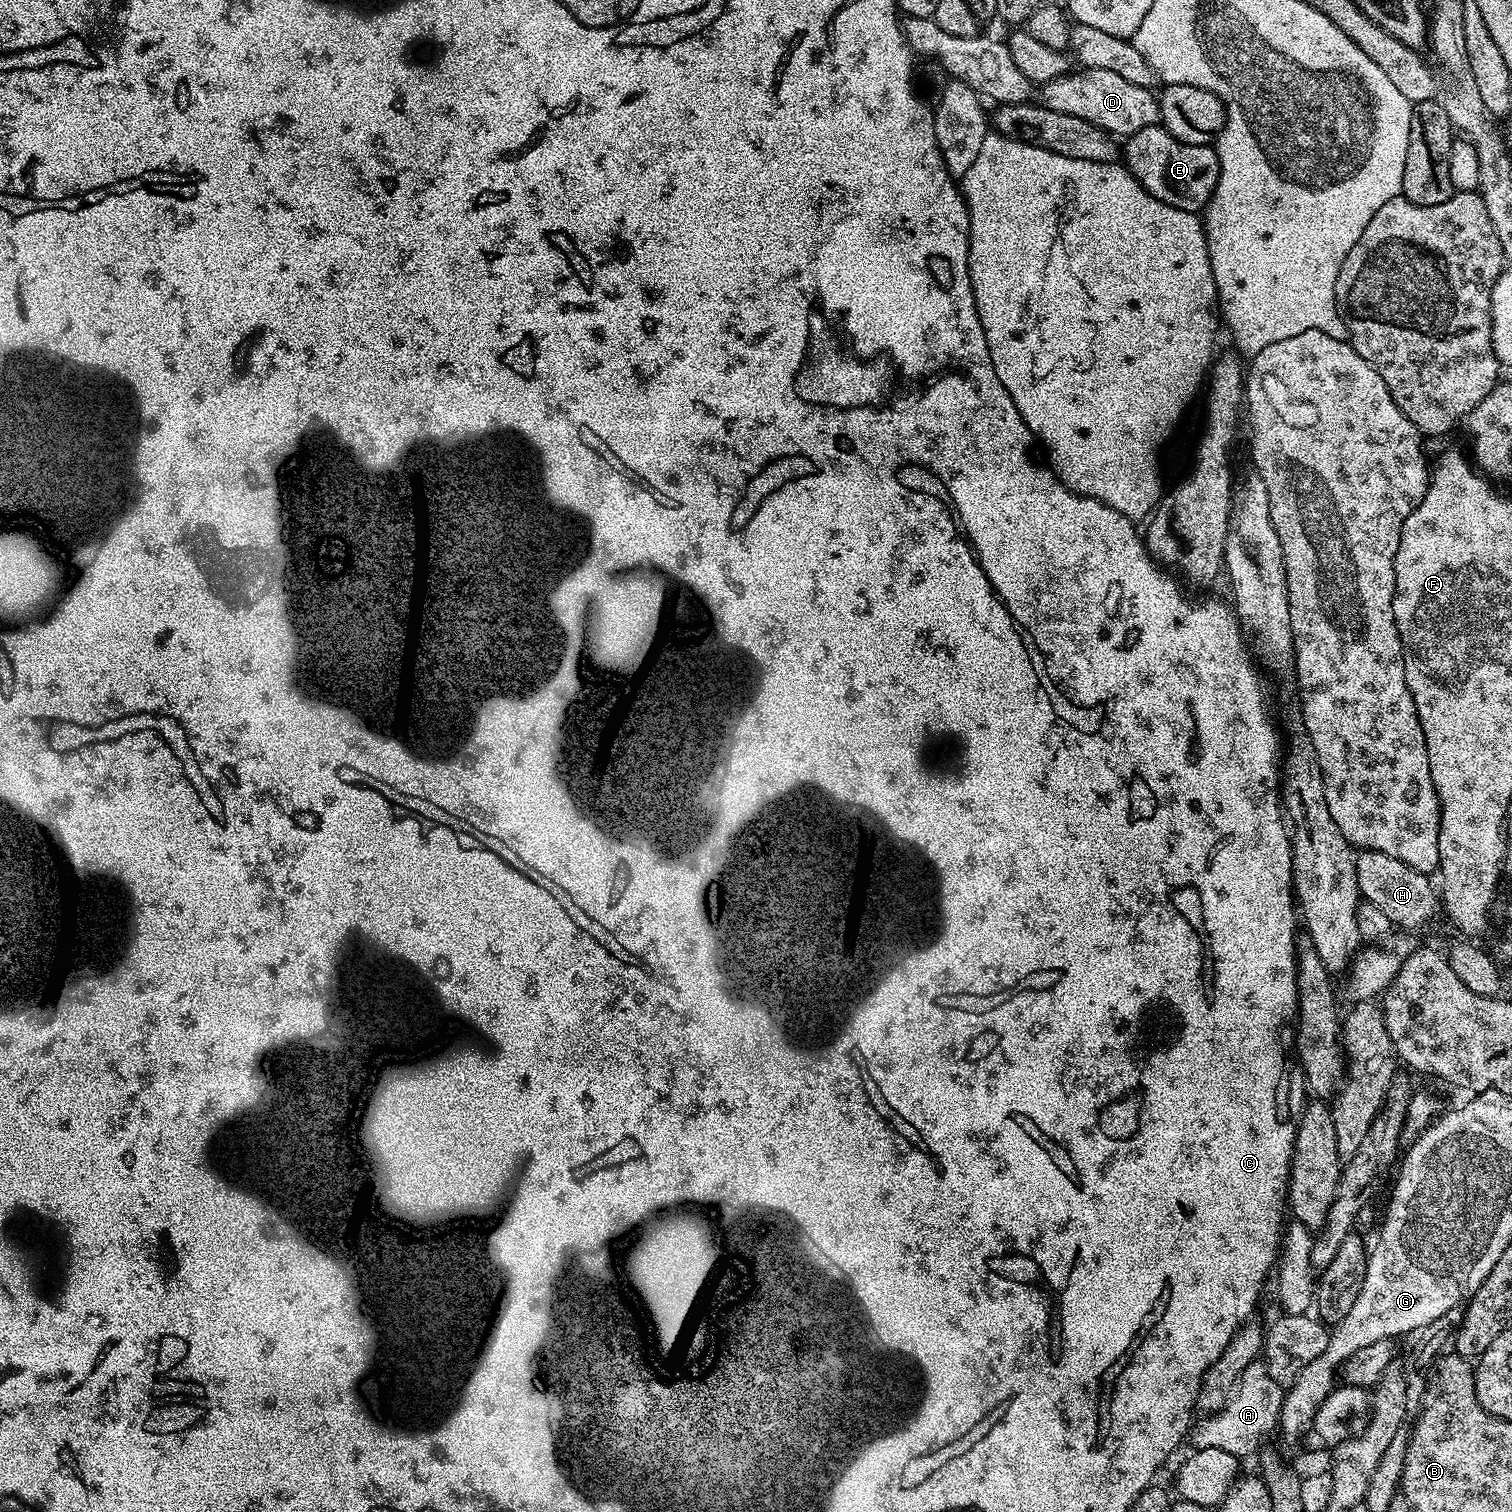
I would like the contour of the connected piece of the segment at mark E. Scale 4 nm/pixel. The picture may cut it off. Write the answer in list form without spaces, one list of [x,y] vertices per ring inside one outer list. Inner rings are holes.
[[[1151,124],[1146,130],[1127,137],[1122,144],[1122,160],[1150,195],[1187,212],[1207,209],[1220,177],[1218,154],[1212,144],[1178,142],[1160,124]]]

